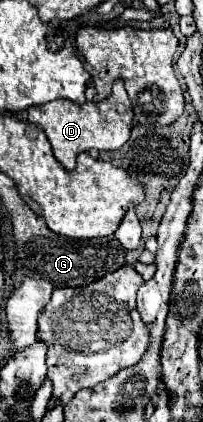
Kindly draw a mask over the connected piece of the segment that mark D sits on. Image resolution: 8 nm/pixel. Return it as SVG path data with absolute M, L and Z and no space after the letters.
M87 87L85 89L87 101L83 105L77 105L77 103L65 101L65 99L57 99L57 101L49 101L49 103L41 105L41 109L39 109L39 105L27 109L29 121L43 127L43 131L53 147L55 159L67 171L75 169L75 159L79 153L89 151L89 149L115 151L129 139L133 111L131 111L129 99L125 95L125 89L121 87L121 101L117 101L117 105L109 102L109 96L103 101L95 103L95 95L97 95L97 91L93 87Z

